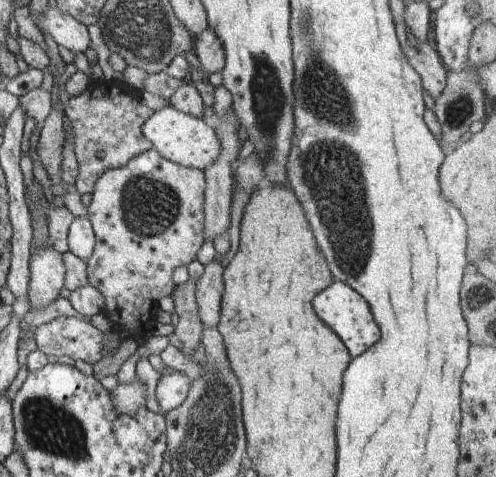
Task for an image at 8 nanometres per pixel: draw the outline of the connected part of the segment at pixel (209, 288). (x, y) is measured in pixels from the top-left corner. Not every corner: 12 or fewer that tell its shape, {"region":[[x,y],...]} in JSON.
{"region":[[216,258],[197,281],[196,302],[205,327],[219,323],[224,290]]}

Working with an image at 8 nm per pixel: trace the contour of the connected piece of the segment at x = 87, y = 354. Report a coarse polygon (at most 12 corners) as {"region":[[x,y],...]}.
{"region":[[59,316],[33,338],[46,356],[94,366],[104,334],[84,319]]}

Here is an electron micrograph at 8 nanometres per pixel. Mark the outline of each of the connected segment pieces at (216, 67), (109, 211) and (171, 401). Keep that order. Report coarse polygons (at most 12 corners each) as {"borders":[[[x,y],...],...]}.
{"borders":[[[208,26],[194,37],[206,75],[225,67],[222,41]],[[108,169],[88,284],[134,337],[205,241],[205,172]],[[182,371],[165,372],[156,396],[163,413],[178,408],[191,380]]]}

